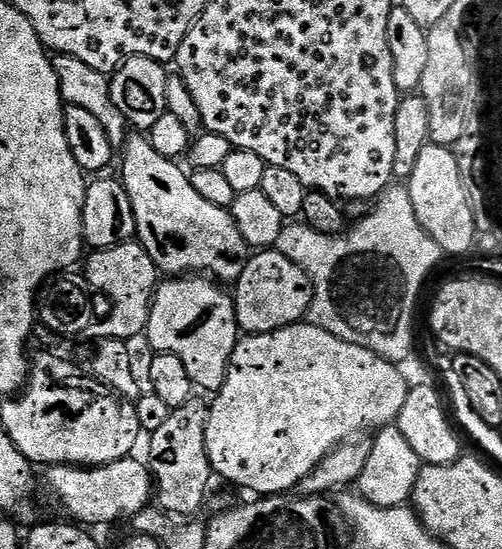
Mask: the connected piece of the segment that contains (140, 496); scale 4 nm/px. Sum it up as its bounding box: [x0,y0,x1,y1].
[45,458,152,525]

